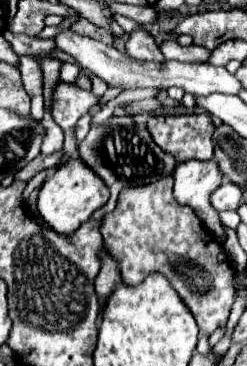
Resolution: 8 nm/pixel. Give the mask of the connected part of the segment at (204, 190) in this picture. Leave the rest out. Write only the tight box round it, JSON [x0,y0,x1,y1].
[174,160,226,244]

